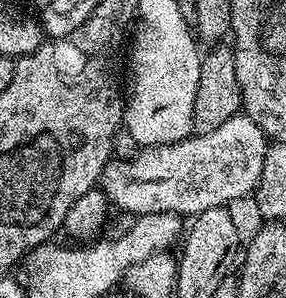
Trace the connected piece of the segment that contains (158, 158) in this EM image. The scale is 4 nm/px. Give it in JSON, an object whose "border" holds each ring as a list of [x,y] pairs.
{"border":[[[241,113],[205,135],[193,133],[178,143],[146,147],[131,157],[113,158],[104,166],[102,191],[115,210],[117,207],[120,211],[129,211],[132,217],[171,211],[181,217],[195,217],[206,209],[228,207],[235,199],[244,199],[247,195],[249,198],[262,177],[262,161],[266,161],[269,146],[270,140],[263,129],[250,116]]]}

